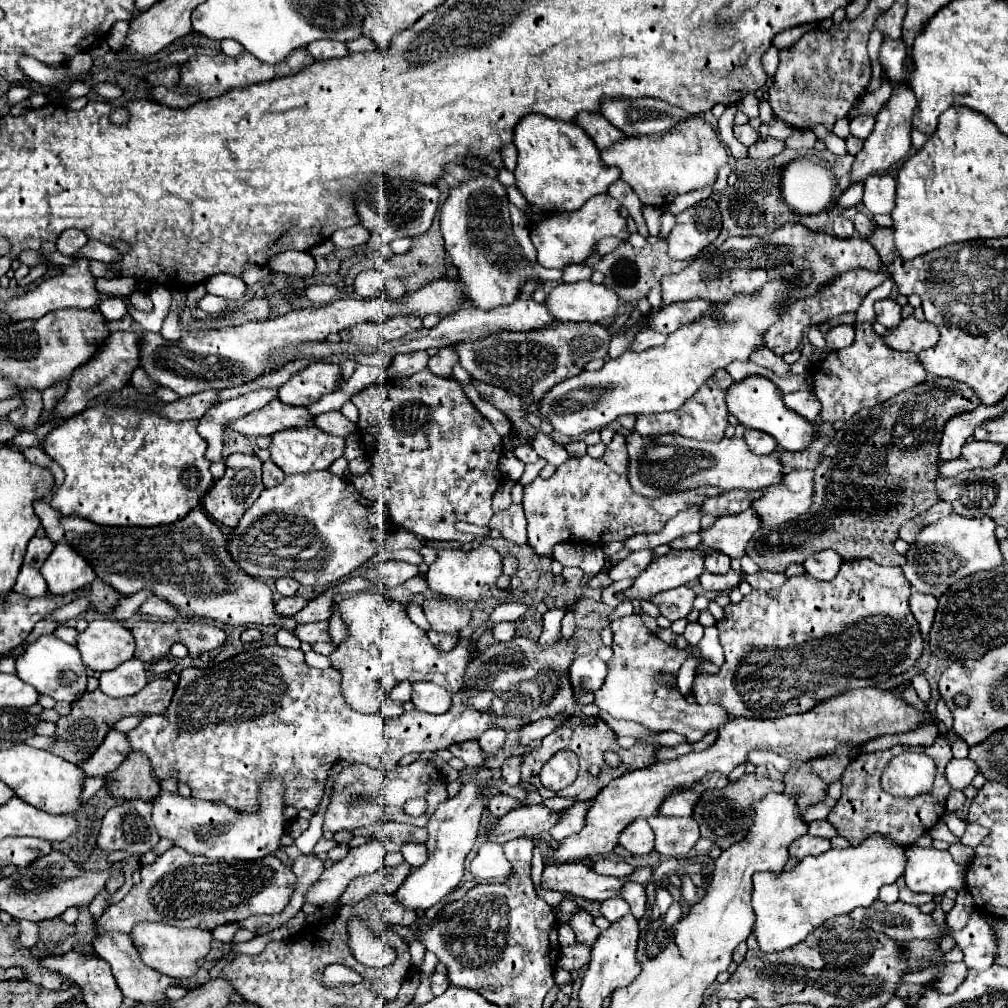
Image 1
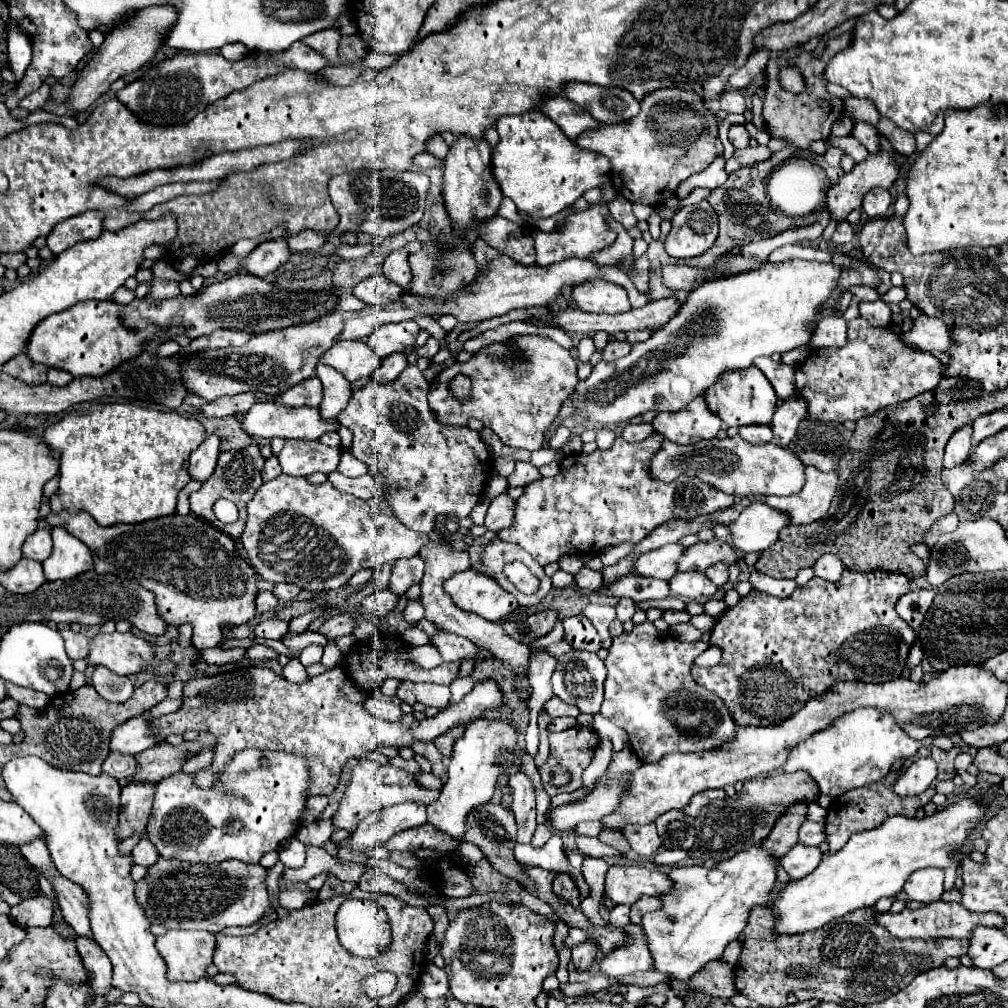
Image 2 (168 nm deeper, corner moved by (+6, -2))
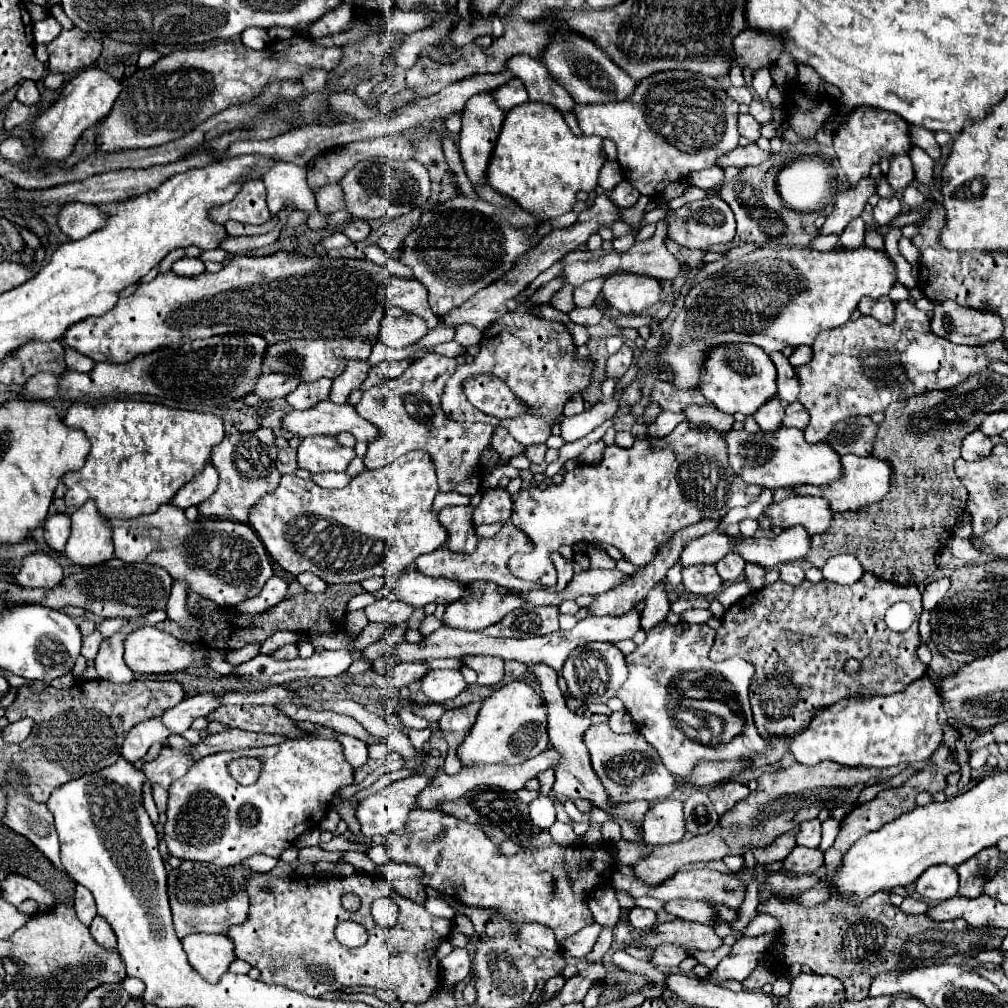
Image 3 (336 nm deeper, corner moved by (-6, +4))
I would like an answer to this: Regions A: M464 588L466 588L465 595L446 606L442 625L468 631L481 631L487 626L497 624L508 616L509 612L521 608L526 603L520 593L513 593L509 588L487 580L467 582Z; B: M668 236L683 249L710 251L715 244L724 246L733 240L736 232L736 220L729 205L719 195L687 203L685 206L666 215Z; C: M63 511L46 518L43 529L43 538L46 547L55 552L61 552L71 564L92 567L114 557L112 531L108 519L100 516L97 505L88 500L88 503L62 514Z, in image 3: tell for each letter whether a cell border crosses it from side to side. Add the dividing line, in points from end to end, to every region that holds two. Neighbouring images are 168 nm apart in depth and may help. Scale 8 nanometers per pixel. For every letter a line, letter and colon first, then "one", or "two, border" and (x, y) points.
A: one
B: one
C: two, border (69, 513), (69, 535), (62, 552)

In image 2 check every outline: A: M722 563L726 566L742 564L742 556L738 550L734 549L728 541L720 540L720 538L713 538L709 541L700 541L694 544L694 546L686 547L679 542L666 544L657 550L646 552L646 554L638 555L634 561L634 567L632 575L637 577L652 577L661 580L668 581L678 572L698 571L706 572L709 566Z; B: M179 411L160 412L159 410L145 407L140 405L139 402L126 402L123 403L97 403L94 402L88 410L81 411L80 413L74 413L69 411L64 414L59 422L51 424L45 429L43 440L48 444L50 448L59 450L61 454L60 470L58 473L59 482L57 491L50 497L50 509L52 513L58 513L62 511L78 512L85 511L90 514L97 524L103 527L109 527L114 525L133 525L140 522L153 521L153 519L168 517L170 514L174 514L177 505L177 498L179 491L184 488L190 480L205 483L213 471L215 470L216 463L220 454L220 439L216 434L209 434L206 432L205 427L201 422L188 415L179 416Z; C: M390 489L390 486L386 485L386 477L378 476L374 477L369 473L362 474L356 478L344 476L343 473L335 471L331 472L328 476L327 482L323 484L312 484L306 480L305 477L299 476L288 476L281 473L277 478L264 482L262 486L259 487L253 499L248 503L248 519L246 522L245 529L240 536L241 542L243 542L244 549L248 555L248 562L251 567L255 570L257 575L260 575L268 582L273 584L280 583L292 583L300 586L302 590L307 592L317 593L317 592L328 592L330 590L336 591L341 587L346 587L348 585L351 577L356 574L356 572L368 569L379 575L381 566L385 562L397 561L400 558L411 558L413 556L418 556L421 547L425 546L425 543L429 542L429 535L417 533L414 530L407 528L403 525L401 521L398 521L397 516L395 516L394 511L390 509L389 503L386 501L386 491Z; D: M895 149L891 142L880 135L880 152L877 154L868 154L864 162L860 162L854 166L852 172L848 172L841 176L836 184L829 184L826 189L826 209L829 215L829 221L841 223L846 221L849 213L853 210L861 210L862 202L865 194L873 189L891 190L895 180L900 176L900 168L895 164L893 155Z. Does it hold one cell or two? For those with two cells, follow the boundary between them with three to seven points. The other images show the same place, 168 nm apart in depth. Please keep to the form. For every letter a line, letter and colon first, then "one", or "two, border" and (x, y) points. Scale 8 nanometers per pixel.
A: two, border (687, 547), (677, 563), (678, 570)
B: two, border (208, 433), (189, 455), (186, 471), (190, 479)
C: two, border (376, 477), (375, 483), (379, 491), (367, 499), (355, 497), (327, 482)
D: one

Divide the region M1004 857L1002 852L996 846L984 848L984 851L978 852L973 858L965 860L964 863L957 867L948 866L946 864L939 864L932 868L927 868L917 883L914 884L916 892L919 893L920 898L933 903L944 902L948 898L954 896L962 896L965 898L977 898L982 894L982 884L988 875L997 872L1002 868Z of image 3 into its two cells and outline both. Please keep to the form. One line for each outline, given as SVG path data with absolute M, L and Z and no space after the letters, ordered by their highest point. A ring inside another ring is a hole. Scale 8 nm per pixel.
M996 846L984 848L973 858L959 864L956 870L959 875L958 896L977 898L982 894L982 884L988 875L1002 868L1004 857Z
M939 864L927 868L914 886L920 898L938 903L958 896L959 880L956 867Z

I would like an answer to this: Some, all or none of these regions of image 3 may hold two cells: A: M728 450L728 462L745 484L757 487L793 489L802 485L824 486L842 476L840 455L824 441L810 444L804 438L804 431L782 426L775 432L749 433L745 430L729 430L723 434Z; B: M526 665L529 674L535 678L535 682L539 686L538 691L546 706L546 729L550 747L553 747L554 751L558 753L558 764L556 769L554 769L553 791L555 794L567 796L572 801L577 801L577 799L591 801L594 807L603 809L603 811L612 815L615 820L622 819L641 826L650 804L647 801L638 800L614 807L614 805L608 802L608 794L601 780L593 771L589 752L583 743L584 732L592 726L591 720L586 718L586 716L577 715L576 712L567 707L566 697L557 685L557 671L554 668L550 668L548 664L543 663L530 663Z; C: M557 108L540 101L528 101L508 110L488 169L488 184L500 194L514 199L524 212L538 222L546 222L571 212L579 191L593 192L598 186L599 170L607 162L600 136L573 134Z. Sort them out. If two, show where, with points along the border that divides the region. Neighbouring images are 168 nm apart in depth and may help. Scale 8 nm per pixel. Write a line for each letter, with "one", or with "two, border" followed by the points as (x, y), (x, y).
A: one
B: one
C: one

